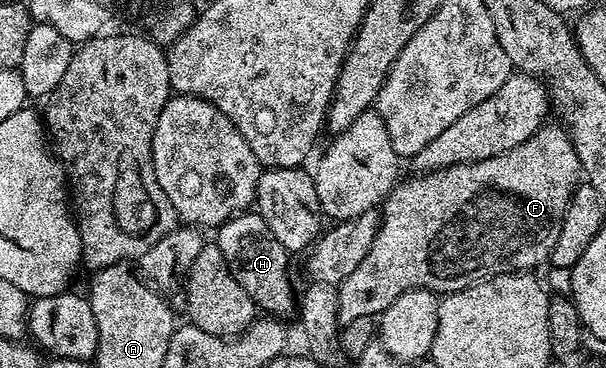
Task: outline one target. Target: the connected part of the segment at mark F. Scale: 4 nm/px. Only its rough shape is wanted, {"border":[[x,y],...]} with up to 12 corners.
{"border":[[544,124],[395,183],[340,323],[550,259],[581,167]]}

